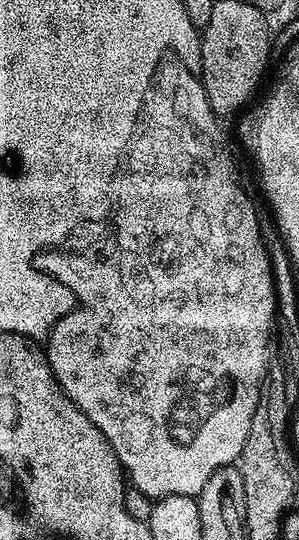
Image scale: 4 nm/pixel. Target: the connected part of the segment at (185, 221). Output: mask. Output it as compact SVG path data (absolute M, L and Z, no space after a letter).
M169 63L164 65L164 69L160 69L160 73L156 73L156 85L152 85L154 95L148 101L148 118L150 118L150 127L148 129L148 137L144 137L144 141L140 141L140 145L136 145L136 153L132 161L132 169L130 175L126 178L126 193L130 187L130 243L118 243L115 253L118 259L116 273L112 275L112 263L100 265L96 267L96 263L69 259L69 257L40 257L40 261L32 261L32 265L40 266L40 269L49 269L51 273L56 273L56 277L60 277L60 283L68 281L68 285L72 285L72 289L76 289L76 293L80 293L80 297L84 297L84 305L88 305L85 313L76 312L76 317L66 315L68 321L64 319L64 325L60 325L60 329L56 329L56 337L52 337L52 349L47 353L48 362L52 368L52 374L56 377L56 382L62 387L62 391L67 397L79 407L82 415L86 415L86 419L90 419L90 423L94 423L94 427L98 427L102 431L102 435L106 435L106 439L110 443L110 447L116 453L116 457L120 460L120 464L126 474L127 480L136 484L136 489L140 493L145 493L151 499L159 499L169 497L170 495L186 495L187 497L199 498L202 487L206 487L206 479L210 479L210 475L214 475L214 471L218 471L227 465L236 465L240 460L240 452L246 443L246 435L250 435L250 423L254 419L254 411L256 404L260 398L260 391L264 384L264 379L268 371L268 363L270 358L270 346L274 341L274 322L278 317L278 302L276 300L275 279L272 276L271 260L264 254L264 250L260 247L259 233L256 233L256 220L252 215L252 209L249 209L248 201L244 198L245 186L240 182L240 177L236 174L236 161L232 158L232 153L228 150L228 137L224 134L221 118L217 117L215 111L210 107L210 103L206 99L206 91L204 83L199 76L189 66L178 63Z

